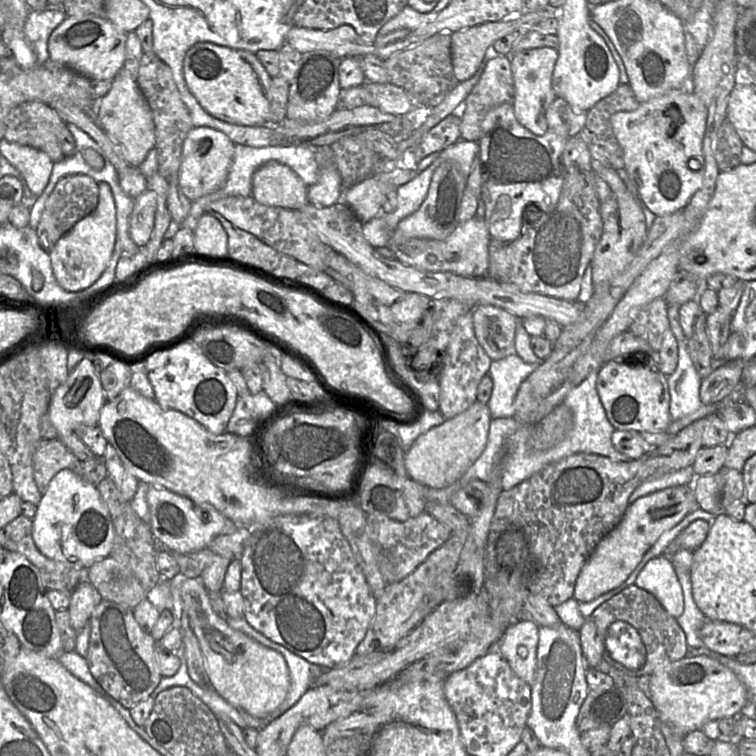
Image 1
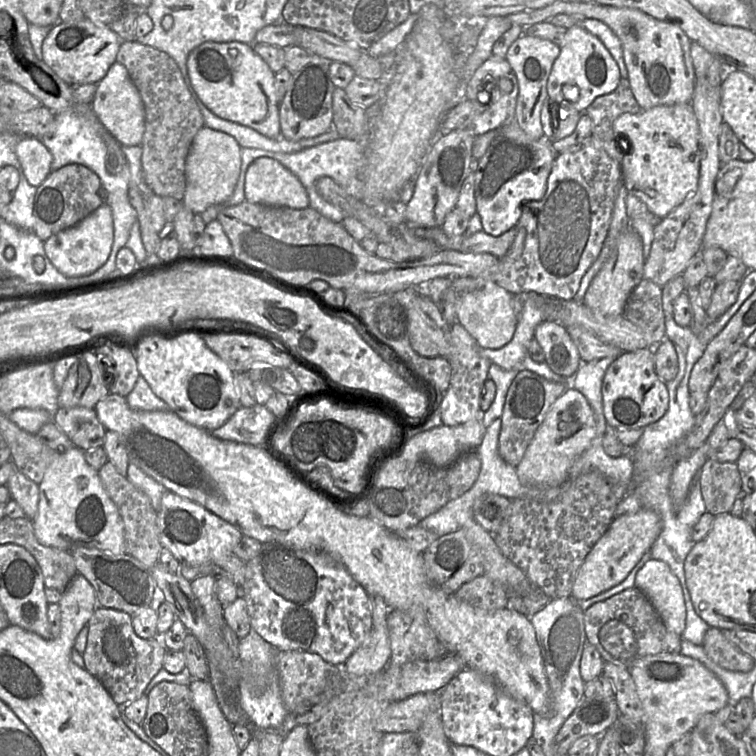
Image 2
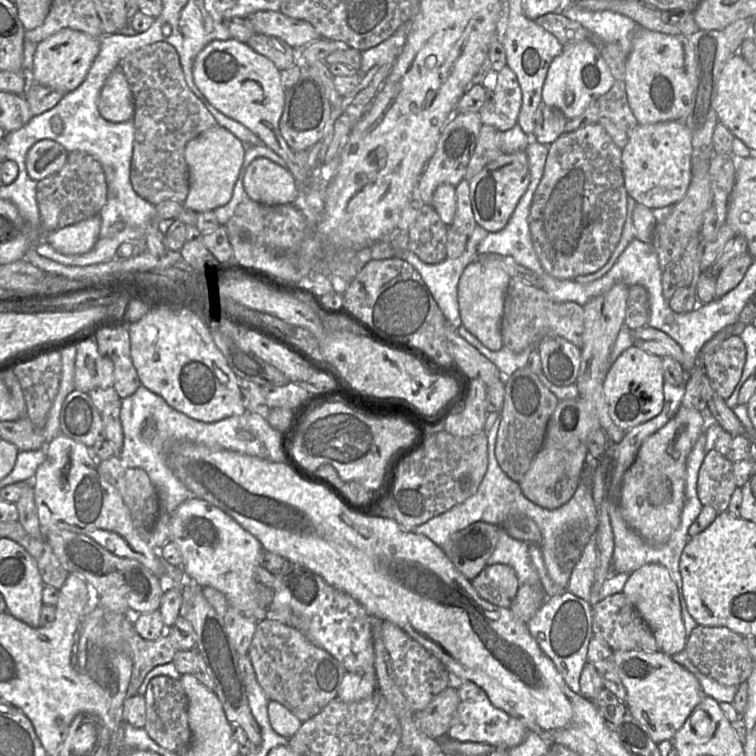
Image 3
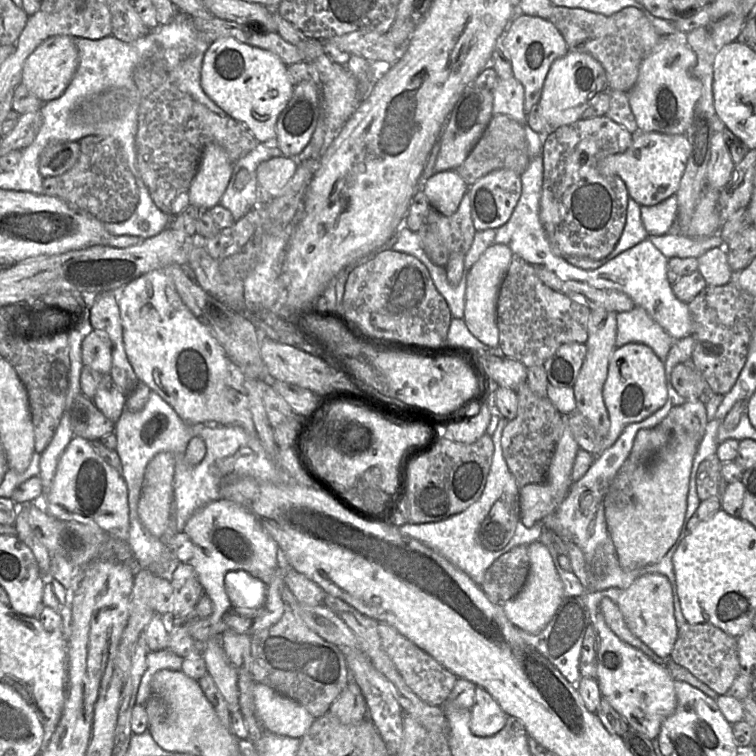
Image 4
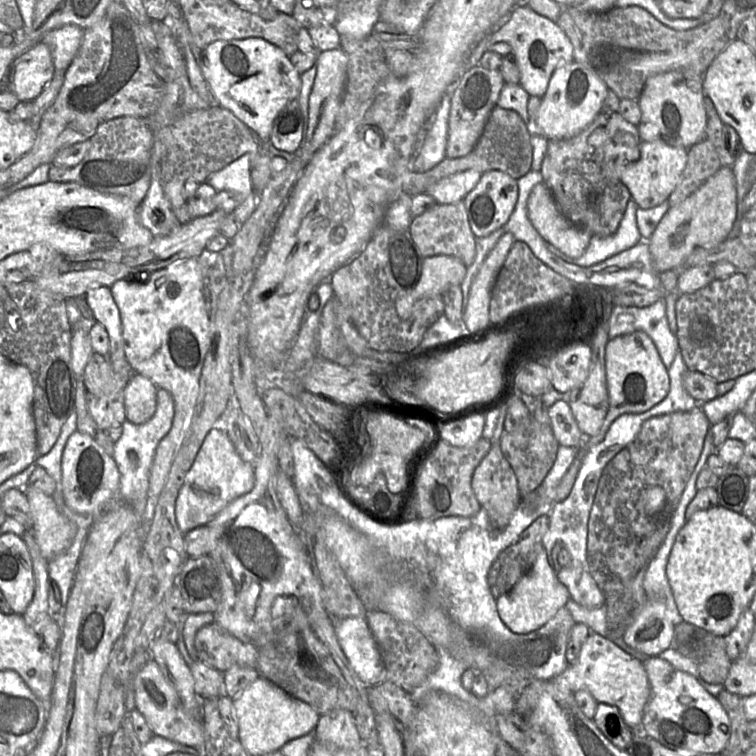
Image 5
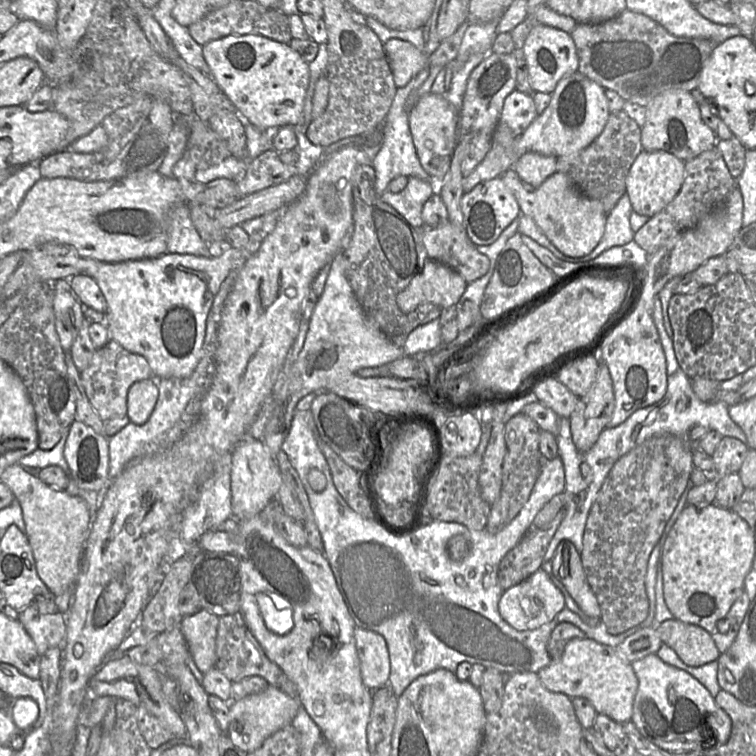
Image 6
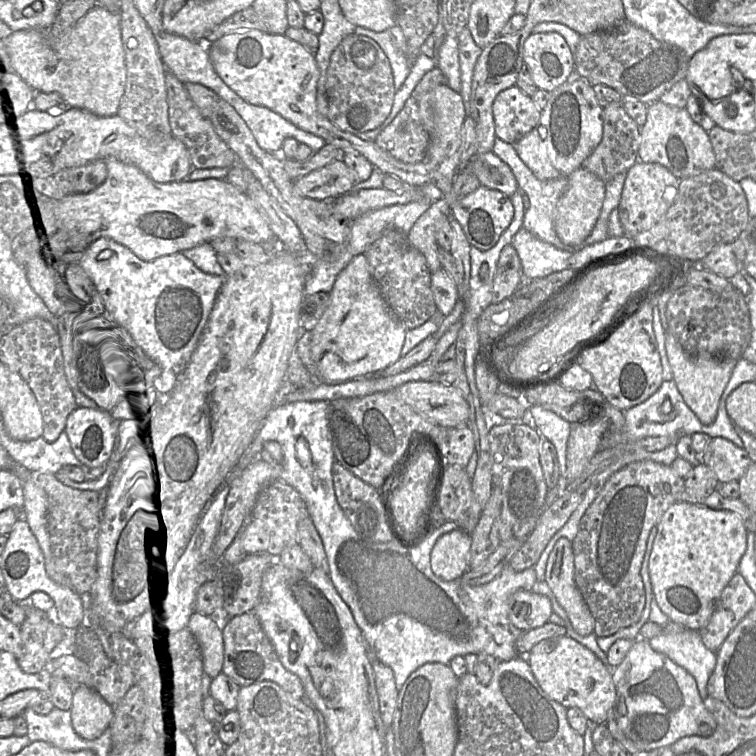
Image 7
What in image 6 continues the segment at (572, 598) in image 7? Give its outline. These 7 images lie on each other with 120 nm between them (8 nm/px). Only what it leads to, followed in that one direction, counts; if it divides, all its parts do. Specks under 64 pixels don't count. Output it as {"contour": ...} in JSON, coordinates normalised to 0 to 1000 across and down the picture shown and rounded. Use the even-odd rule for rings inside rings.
{"contour":[[[753,714],[742,716],[729,741],[730,759],[747,775],[774,815],[795,823],[794,802],[776,770],[759,720]]]}

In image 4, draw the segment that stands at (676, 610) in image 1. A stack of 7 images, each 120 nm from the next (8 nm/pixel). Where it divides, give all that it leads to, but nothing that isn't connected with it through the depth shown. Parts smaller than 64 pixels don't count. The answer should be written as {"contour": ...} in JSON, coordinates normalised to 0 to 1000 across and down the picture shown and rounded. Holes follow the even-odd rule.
{"contour":[[[873,758],[852,759],[823,782],[816,799],[833,835],[872,869],[886,872],[898,831],[885,766]]]}

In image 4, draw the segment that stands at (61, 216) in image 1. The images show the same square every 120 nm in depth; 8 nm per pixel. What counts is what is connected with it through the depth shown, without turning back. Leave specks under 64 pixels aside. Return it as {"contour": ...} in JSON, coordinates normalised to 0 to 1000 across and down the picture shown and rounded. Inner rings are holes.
{"contour":[[[119,179],[106,187],[106,205],[101,217],[89,228],[58,235],[57,257],[81,263],[99,278],[108,278],[126,286],[136,295],[155,295],[168,291],[180,278],[184,255],[180,235],[172,226],[157,189],[147,180]]]}

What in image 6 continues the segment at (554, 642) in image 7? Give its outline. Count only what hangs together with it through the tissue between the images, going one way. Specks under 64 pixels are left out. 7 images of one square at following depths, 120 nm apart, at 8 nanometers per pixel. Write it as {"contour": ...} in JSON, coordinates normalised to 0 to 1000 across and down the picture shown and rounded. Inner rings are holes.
{"contour":[[[778,843],[754,847],[739,872],[730,874],[710,892],[717,906],[729,915],[743,917],[754,923],[772,922],[790,943],[800,944],[824,958],[835,954],[837,927],[844,898],[835,881],[813,856],[799,853]]]}

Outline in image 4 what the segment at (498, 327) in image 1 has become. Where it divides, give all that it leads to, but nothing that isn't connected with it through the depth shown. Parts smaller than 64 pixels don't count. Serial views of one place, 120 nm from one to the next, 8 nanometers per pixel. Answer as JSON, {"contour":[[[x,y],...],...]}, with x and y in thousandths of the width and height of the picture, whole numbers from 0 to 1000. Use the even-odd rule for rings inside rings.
{"contour":[[[652,321],[623,353],[618,365],[612,423],[624,443],[648,460],[660,456],[656,403],[661,378],[673,354],[677,337],[671,324]]]}

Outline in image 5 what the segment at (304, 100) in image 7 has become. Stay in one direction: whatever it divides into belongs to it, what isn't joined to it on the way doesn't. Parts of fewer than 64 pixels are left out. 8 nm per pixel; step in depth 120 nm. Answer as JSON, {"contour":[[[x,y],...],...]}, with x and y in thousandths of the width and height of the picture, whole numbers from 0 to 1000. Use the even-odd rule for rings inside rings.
{"contour":[[[345,50],[282,56],[267,66],[266,79],[269,101],[290,140],[327,165],[345,189],[332,224],[335,253],[343,258],[360,233],[360,210],[349,190],[357,188],[368,152],[382,136],[394,131],[398,98],[370,63]]]}

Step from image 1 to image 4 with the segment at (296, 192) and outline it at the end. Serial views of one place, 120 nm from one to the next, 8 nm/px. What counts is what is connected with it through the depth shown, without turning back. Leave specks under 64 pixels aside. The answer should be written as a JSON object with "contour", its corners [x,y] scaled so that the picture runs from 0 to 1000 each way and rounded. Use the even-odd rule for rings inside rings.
{"contour":[[[370,206],[345,216],[340,222],[340,242],[362,262],[373,257],[393,225],[385,208]]]}

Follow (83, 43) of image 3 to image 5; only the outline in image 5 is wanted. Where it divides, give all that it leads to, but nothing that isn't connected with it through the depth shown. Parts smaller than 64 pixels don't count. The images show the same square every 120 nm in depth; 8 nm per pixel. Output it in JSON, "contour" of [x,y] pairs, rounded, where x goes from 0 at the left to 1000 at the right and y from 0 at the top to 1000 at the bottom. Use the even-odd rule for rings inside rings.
{"contour":[[[52,56],[17,79],[5,110],[26,135],[44,134],[57,122],[70,101],[66,63]]]}

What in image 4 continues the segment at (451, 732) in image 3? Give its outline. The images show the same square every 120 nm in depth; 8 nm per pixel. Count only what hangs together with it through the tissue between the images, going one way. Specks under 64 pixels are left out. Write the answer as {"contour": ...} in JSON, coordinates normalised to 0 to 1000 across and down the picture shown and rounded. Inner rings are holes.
{"contour":[[[630,907],[622,952],[622,966],[627,972],[634,975],[655,972],[669,959],[672,948],[646,914]]]}

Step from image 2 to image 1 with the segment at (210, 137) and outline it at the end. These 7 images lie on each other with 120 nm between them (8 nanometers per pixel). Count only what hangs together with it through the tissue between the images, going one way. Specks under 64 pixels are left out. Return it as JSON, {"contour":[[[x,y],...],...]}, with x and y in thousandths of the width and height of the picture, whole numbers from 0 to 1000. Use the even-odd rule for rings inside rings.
{"contour":[[[255,168],[241,196],[241,214],[237,225],[237,247],[243,258],[258,266],[296,246],[311,204],[311,189],[295,175],[278,168]]]}

